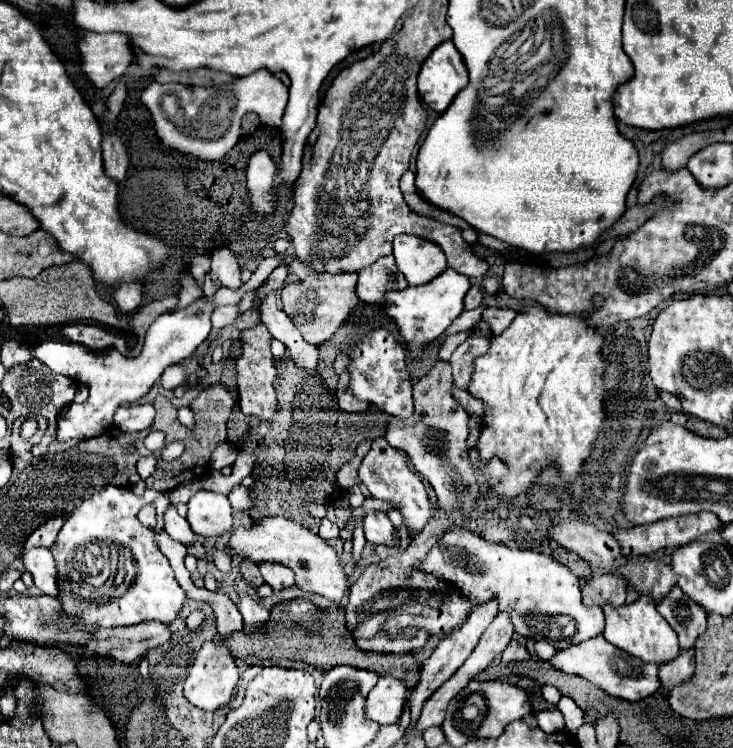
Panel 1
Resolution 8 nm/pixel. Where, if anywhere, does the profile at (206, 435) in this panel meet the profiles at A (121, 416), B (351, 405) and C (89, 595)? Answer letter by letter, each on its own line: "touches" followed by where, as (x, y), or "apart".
A: touches (154, 416)
B: apart
C: touches (155, 489)

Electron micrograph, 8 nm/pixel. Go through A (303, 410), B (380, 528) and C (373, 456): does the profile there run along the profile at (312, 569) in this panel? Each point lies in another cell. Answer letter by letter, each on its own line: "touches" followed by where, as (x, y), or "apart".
A: touches (289, 519)
B: apart
C: apart

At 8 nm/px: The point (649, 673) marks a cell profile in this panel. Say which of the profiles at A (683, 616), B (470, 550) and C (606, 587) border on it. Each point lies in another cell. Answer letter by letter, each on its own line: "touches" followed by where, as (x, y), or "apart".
A: apart
B: touches (582, 641)
C: apart

